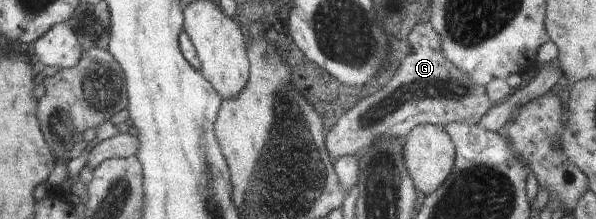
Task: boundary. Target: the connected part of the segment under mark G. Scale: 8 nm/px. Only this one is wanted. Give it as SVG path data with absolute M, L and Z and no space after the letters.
M429 22L417 23L409 33L409 52L397 65L395 74L378 91L357 102L339 124L329 130L327 152L331 158L358 155L380 139L406 137L414 126L431 123L480 124L483 115L494 106L486 87L466 77L442 52L442 38Z

